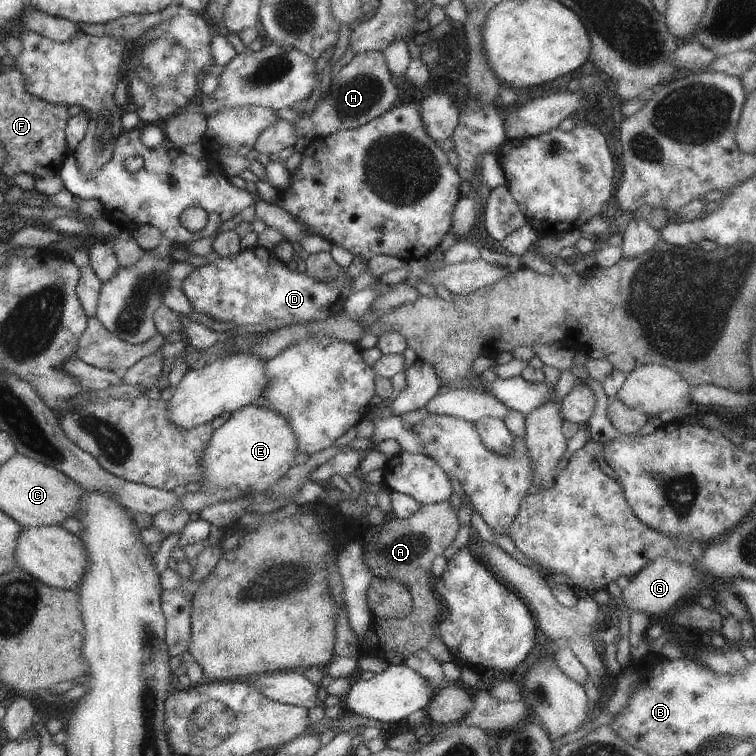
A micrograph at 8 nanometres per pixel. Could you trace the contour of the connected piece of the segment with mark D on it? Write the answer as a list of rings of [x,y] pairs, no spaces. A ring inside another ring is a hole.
[[[266,248],[241,249],[234,255],[219,255],[212,264],[204,264],[194,268],[189,276],[181,283],[179,288],[189,301],[194,311],[208,316],[213,322],[230,322],[237,326],[256,326],[273,320],[285,320],[287,324],[302,323],[315,319],[324,319],[331,315],[342,313],[344,304],[352,295],[353,280],[348,278],[347,268],[335,267],[337,274],[332,279],[315,279],[306,273],[290,270],[286,263],[280,261],[272,252]]]

